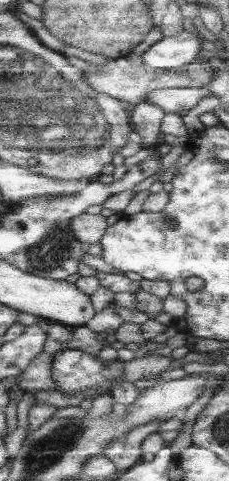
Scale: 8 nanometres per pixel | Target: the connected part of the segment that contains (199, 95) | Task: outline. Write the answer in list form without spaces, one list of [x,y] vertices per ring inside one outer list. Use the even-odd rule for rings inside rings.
[[[206,87],[202,88],[163,88],[155,90],[147,96],[148,102],[161,106],[168,112],[182,112],[196,108],[207,96],[213,92]]]

